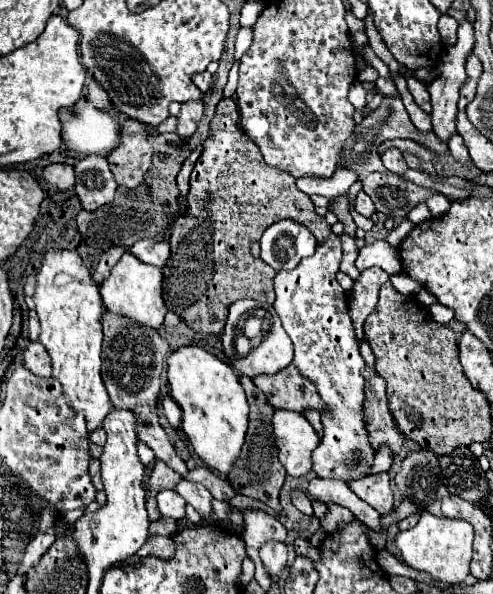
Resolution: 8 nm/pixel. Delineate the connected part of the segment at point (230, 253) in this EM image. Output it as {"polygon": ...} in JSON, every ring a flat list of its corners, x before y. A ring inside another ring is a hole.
{"polygon":[[222,98,218,102,216,114,210,122,210,136,202,144,204,150,190,174,190,192,186,196,188,206,184,214,180,214,170,226,170,258,162,268,162,294,166,308,178,314,196,334,204,336,222,332,228,306,240,298,254,298,274,304,272,280,276,272,250,254,250,244,256,242,268,226,290,218,310,228,316,240,326,238,332,232,330,224,314,212,310,196,296,188,296,180,290,174,284,174,282,170,276,170,264,162,260,150,256,150,256,144,244,136,244,130,240,130,238,116,240,114,232,98]]}

